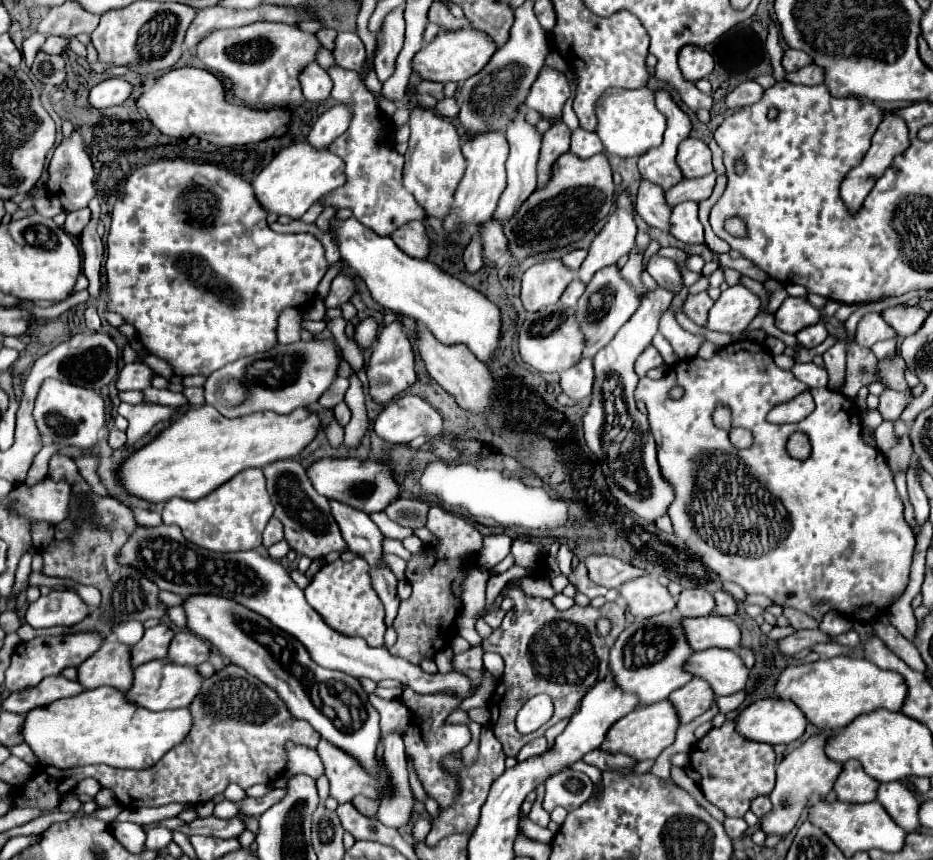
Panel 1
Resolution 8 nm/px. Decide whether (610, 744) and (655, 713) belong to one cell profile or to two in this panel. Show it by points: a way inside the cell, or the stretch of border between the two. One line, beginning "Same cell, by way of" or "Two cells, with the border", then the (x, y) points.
Same cell, by way of (629, 729)

